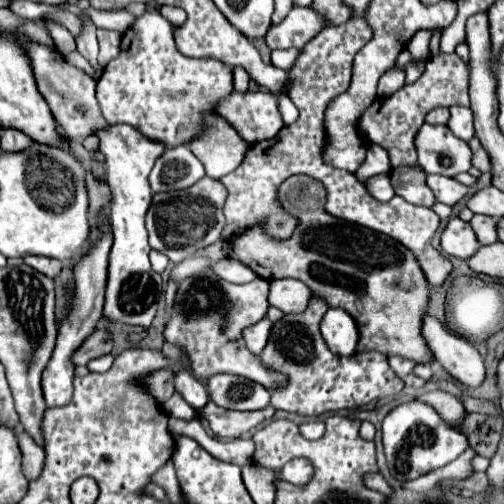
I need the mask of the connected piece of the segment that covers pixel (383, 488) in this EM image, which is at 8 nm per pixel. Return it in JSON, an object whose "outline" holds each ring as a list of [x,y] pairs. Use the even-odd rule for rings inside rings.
{"outline":[[[367,474],[364,476],[364,484],[368,486],[371,485],[372,490],[377,490],[386,495],[390,495],[392,493],[392,488],[390,488],[388,482],[384,479],[384,481],[377,474]]]}

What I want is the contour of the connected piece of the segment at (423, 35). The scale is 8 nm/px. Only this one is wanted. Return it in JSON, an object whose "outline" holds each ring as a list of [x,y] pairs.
{"outline":[[[418,30],[418,34],[412,36],[412,40],[408,42],[408,50],[412,54],[414,60],[426,60],[428,56],[428,42],[430,42],[430,36],[432,36],[432,30]]]}

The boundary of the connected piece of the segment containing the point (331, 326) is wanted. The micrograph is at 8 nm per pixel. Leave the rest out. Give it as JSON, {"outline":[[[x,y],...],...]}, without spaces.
{"outline":[[[330,308],[320,324],[322,336],[334,354],[354,354],[358,346],[358,324],[344,308]]]}

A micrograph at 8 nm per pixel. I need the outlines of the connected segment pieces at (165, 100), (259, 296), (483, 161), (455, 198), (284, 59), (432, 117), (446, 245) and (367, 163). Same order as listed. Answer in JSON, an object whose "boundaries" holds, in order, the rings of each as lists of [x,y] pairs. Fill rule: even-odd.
{"boundaries":[[[[144,12],[122,36],[122,52],[102,72],[96,98],[108,124],[130,124],[152,140],[174,148],[196,136],[202,112],[234,90],[232,68],[220,60],[182,56],[174,42],[174,26],[160,12]]],[[[186,278],[174,298],[172,314],[164,328],[166,342],[182,346],[198,378],[210,378],[212,374],[230,372],[260,382],[262,386],[282,386],[286,378],[272,370],[266,370],[258,356],[252,356],[244,348],[242,330],[262,320],[268,312],[268,284],[256,278],[248,284],[200,284],[200,280]]],[[[474,136],[470,142],[470,148],[472,148],[472,152],[474,152],[474,158],[472,158],[472,164],[480,170],[480,172],[488,172],[490,170],[490,156],[488,156],[488,152],[482,148],[482,144],[480,144],[480,140]]],[[[428,174],[428,186],[432,188],[434,196],[438,198],[438,202],[444,202],[448,206],[456,206],[460,200],[466,198],[468,194],[468,186],[460,184],[454,178],[446,178],[446,176],[438,176],[438,174]]],[[[298,48],[274,50],[274,52],[272,52],[272,64],[278,66],[278,68],[282,68],[282,70],[290,70],[300,54],[302,54],[302,50],[298,50]]],[[[434,108],[434,110],[430,110],[430,112],[426,114],[426,122],[428,122],[428,124],[446,124],[448,118],[450,118],[448,108]]],[[[452,216],[442,234],[442,250],[446,254],[468,260],[470,256],[476,254],[478,248],[480,248],[480,242],[478,242],[474,230],[470,228],[470,224],[460,220],[458,216]]],[[[368,144],[366,150],[368,150],[368,154],[366,154],[364,164],[362,164],[360,170],[358,170],[358,178],[368,180],[368,178],[374,176],[374,174],[380,174],[380,172],[388,172],[388,170],[390,170],[388,152],[386,152],[382,146],[378,146],[378,144]]]]}

